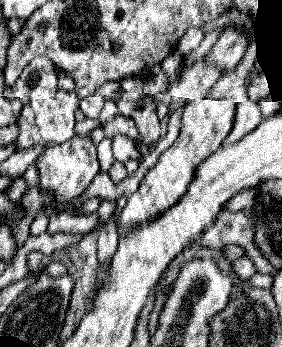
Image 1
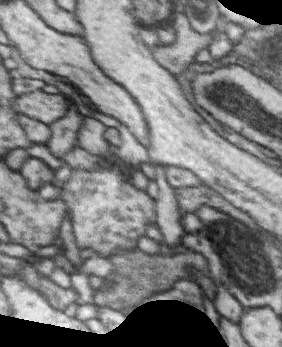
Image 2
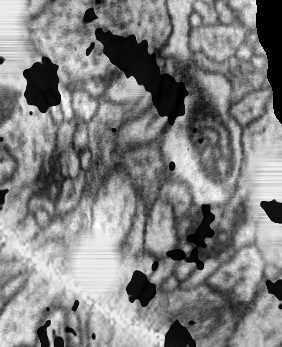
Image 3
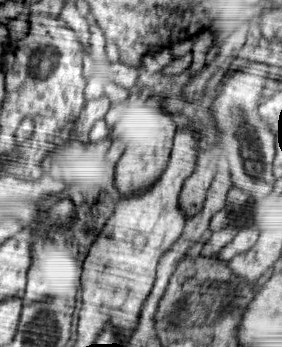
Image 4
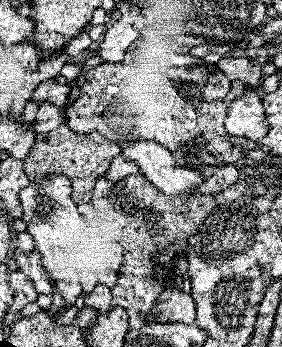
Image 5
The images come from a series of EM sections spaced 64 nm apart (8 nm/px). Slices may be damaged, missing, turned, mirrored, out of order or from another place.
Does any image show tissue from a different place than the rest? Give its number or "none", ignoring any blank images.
5

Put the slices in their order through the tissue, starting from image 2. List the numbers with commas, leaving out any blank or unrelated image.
2, 1, 4, 3

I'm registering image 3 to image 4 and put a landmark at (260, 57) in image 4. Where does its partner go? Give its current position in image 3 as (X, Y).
(212, 77)

